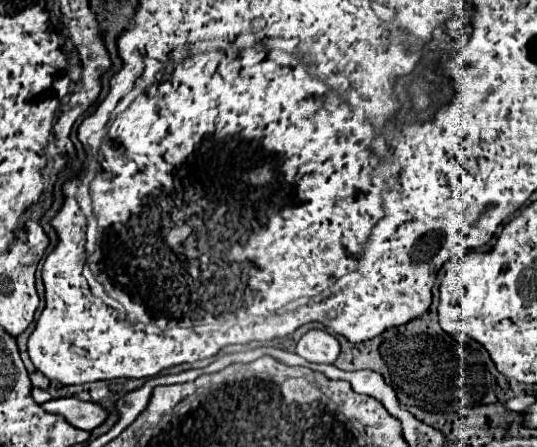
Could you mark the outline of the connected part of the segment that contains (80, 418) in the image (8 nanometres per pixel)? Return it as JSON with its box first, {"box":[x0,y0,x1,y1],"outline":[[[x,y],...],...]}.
{"box":[42,399,108,431],"outline":[[[52,399],[44,403],[42,409],[62,415],[70,425],[82,431],[94,431],[108,417],[108,411],[102,405],[86,403],[80,399]]]}

